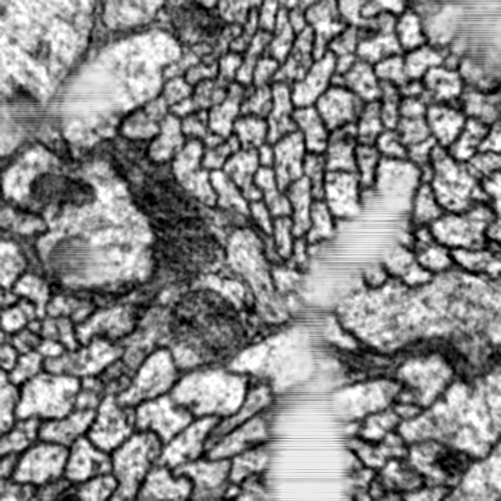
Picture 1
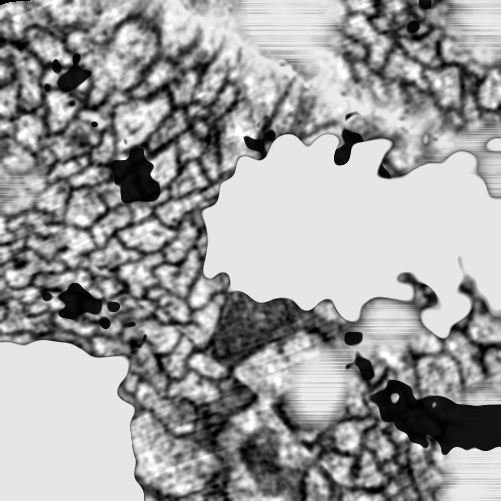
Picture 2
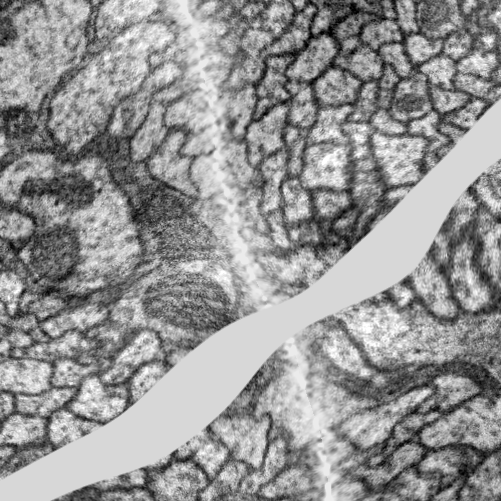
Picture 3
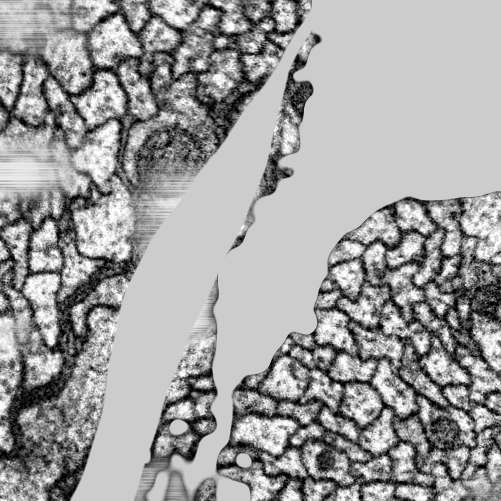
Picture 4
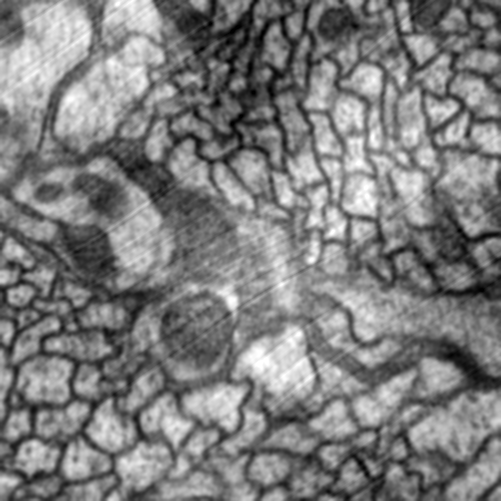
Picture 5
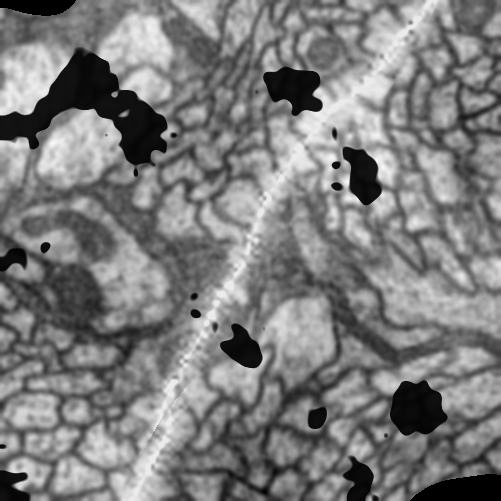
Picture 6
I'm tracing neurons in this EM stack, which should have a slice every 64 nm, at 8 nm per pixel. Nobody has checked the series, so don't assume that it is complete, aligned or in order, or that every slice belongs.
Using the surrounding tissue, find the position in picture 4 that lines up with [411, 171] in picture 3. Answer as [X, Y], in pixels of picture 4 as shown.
[248, 431]

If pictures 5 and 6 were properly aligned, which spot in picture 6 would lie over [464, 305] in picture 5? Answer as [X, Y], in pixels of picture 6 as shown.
[500, 303]

